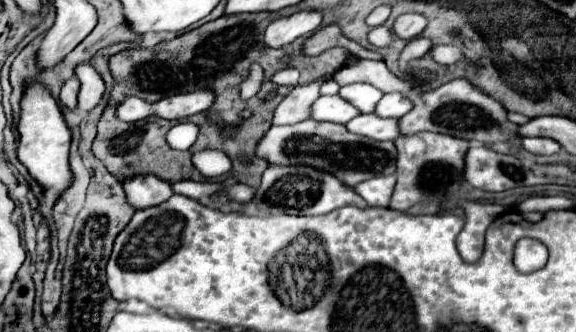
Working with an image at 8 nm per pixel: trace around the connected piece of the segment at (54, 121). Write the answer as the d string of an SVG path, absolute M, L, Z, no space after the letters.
M38 83L28 85L26 91L24 91L18 131L20 131L20 141L18 141L18 159L20 159L20 163L28 169L32 179L36 179L38 185L44 191L54 189L56 195L62 195L62 191L68 185L72 185L72 171L70 171L70 165L68 165L70 129L64 123L64 117L60 113L58 103Z

